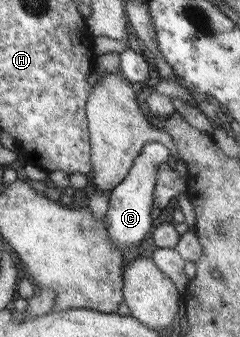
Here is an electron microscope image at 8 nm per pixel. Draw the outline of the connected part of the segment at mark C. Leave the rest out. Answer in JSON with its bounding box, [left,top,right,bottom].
[107,142,170,258]

